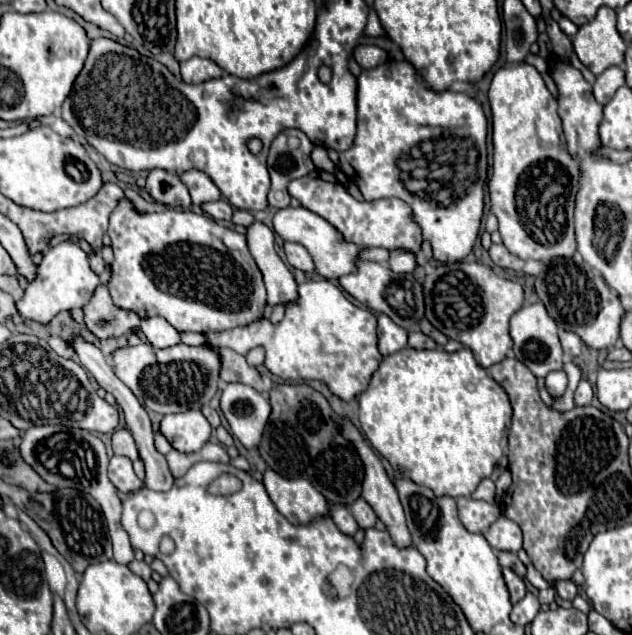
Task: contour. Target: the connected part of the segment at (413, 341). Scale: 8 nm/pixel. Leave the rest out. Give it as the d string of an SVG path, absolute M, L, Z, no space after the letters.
M410 332L408 334L408 346L416 348L416 350L424 350L424 348L432 350L432 348L436 348L436 342L422 332Z

